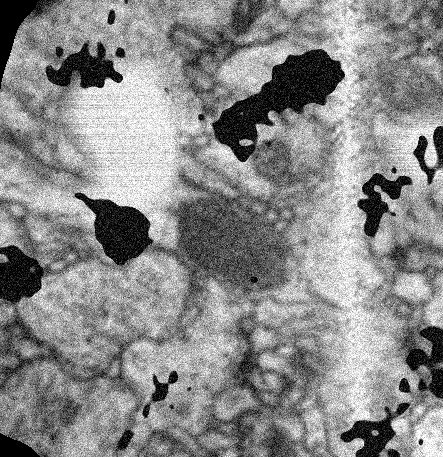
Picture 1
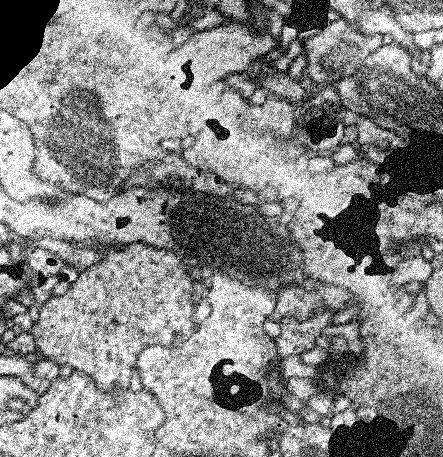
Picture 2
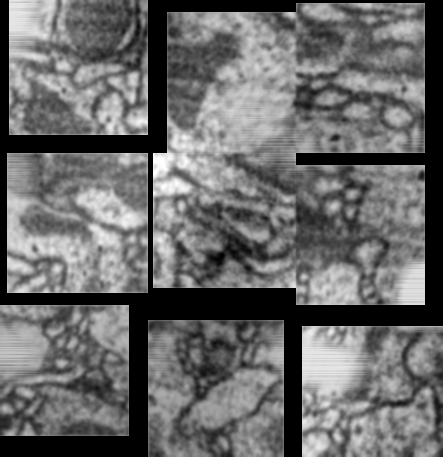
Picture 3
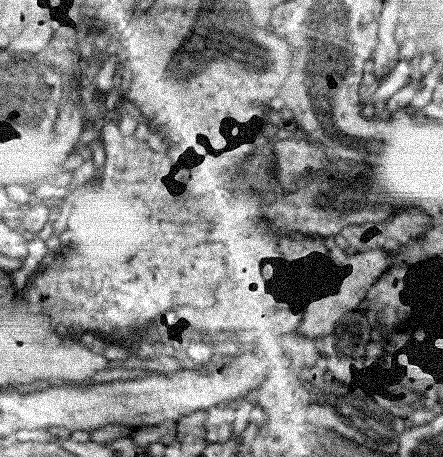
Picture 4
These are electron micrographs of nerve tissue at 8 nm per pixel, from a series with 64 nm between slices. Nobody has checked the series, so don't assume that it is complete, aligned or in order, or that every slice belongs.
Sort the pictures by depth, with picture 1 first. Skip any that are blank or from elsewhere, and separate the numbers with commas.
1, 2, 3, 4

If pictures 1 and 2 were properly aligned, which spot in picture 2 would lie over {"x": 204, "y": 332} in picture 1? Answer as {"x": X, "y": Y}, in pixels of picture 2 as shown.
{"x": 220, "y": 337}

